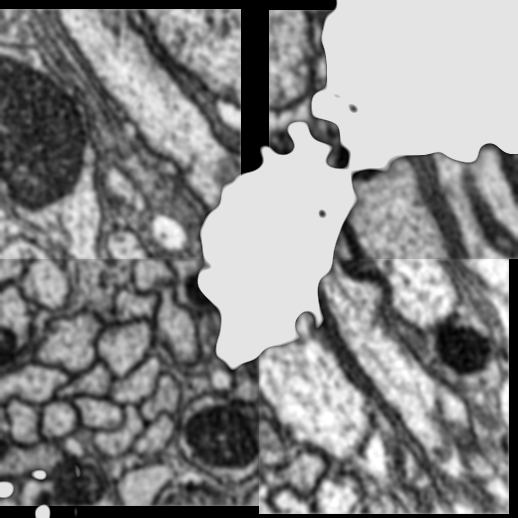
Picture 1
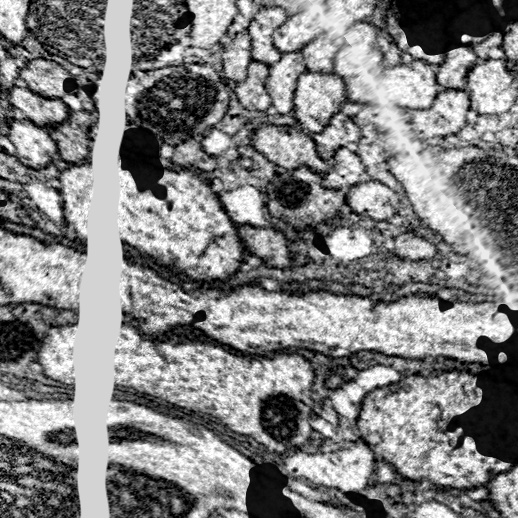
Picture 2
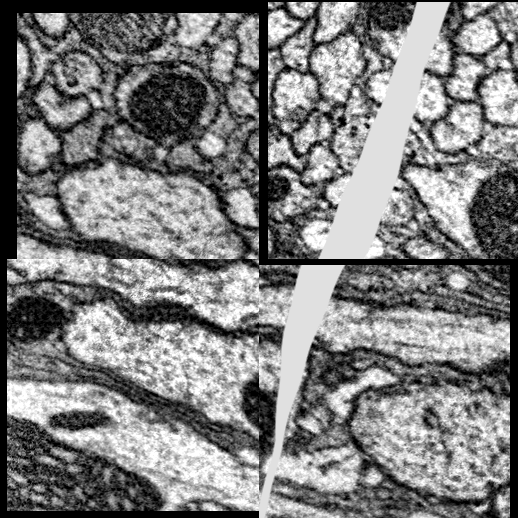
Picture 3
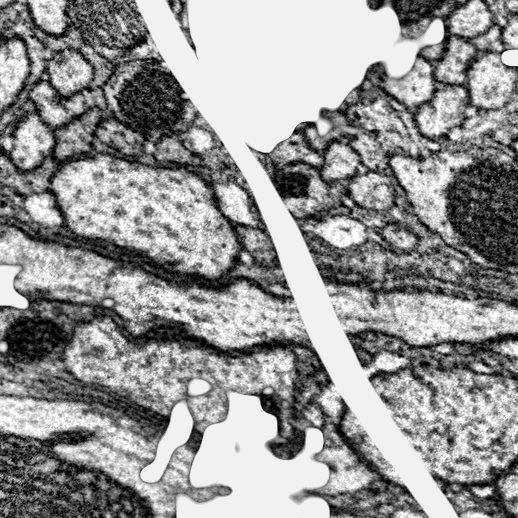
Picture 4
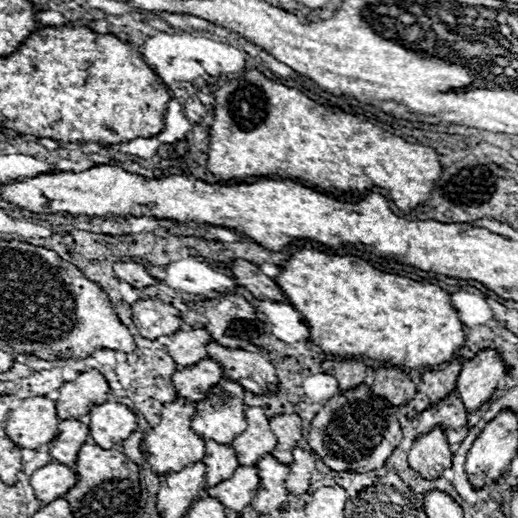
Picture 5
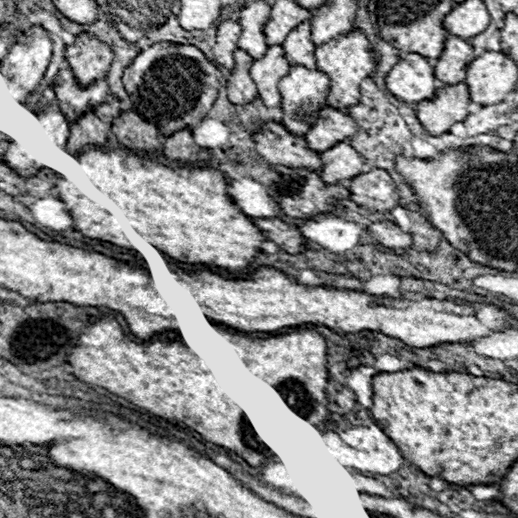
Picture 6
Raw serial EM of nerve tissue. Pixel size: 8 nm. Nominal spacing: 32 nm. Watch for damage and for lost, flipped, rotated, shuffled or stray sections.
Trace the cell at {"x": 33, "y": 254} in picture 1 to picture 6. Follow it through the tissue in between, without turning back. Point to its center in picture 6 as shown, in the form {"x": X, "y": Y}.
{"x": 451, "y": 105}

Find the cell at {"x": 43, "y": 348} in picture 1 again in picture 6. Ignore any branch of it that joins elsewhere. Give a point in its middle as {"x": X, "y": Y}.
{"x": 347, "y": 61}

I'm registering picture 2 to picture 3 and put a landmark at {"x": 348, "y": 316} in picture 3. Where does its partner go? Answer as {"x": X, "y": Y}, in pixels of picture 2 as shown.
{"x": 351, "y": 316}

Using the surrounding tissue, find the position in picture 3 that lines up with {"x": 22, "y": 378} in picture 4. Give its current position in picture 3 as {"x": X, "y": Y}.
{"x": 23, "y": 359}

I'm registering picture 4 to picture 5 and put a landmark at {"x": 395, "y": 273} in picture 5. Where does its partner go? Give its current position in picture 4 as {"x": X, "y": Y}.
{"x": 127, "y": 250}

